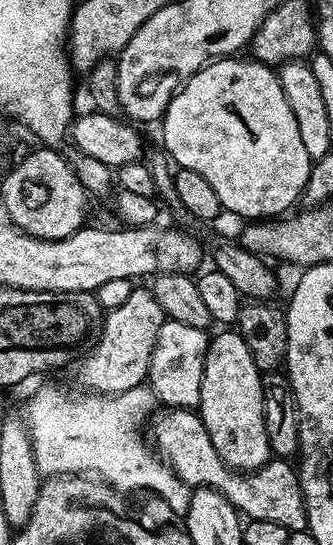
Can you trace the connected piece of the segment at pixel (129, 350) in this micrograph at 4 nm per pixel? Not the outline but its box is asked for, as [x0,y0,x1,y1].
[77,287,166,394]

